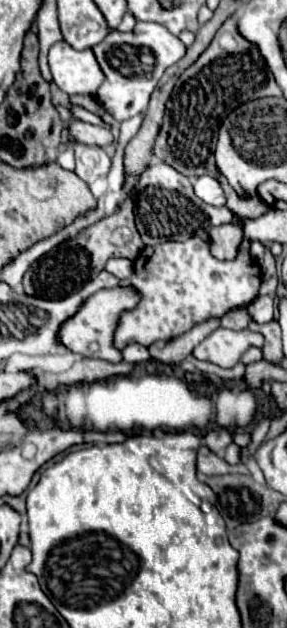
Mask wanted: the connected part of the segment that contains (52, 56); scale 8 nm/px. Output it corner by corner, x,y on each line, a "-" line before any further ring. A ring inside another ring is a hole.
62,40
50,48
48,62
54,76
54,84
68,94
96,94
96,88
100,88
100,84
104,82
104,72
96,64
92,50
74,50
68,42

